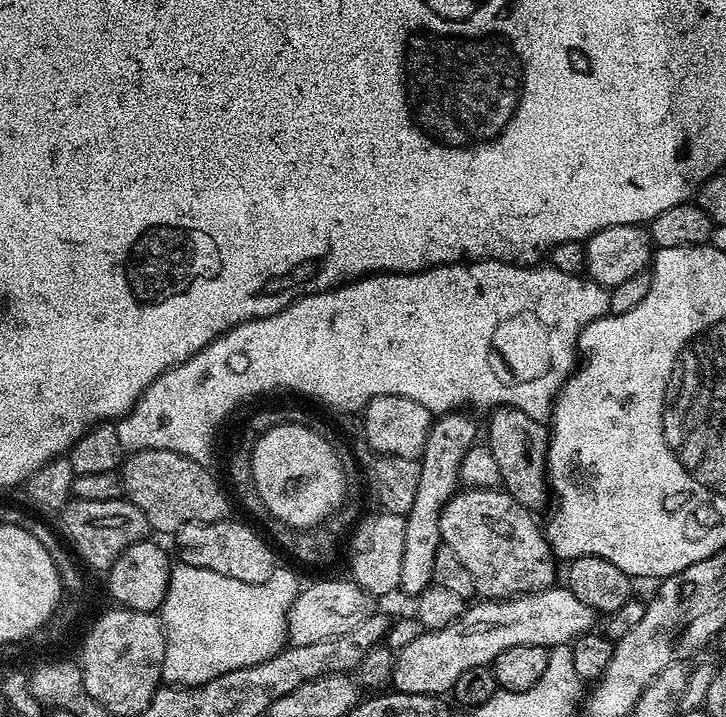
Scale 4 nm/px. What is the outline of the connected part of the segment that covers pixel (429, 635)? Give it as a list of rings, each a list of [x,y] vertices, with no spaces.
[[[566,586],[543,588],[541,592],[528,592],[525,596],[513,596],[510,600],[481,599],[476,603],[465,607],[461,616],[450,622],[450,626],[442,626],[442,630],[433,632],[421,631],[421,636],[414,637],[401,652],[395,653],[396,665],[390,681],[395,691],[427,696],[448,694],[458,678],[466,674],[466,670],[489,667],[498,658],[498,654],[502,654],[502,650],[510,650],[510,646],[542,646],[552,649],[560,645],[571,645],[578,637],[589,635],[598,624],[598,613],[586,606],[586,602],[578,602],[578,598],[574,598],[574,594]]]

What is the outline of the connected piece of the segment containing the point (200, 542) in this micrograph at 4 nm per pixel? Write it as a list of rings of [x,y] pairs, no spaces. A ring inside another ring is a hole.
[[[232,519],[190,522],[179,528],[174,534],[176,548],[180,551],[179,563],[198,566],[202,570],[214,570],[214,574],[226,574],[226,578],[238,578],[238,582],[266,582],[266,578],[270,578],[278,566],[278,560],[272,553],[273,545],[268,545],[250,525],[239,524]]]

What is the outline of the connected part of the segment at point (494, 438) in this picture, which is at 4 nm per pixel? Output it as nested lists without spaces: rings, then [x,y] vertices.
[[[501,406],[491,413],[492,416],[488,420],[488,437],[486,437],[486,443],[490,454],[494,454],[494,462],[498,462],[498,474],[500,475],[500,484],[502,485],[503,491],[509,492],[512,497],[521,504],[524,508],[529,510],[537,510],[544,504],[544,499],[549,499],[550,496],[550,485],[548,482],[548,446],[550,443],[550,432],[547,427],[541,421],[530,418],[530,414],[522,414],[522,410],[517,408],[509,408],[507,406]]]

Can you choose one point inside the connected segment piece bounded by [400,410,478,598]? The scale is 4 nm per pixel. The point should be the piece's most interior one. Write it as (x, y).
(452, 433)

